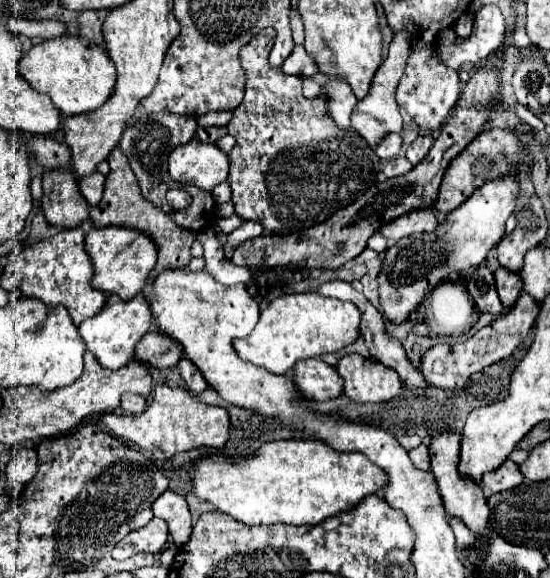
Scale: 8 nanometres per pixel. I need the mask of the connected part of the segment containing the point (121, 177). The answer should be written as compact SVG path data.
M114 148L108 156L108 164L110 164L110 172L106 176L106 188L104 188L104 196L100 200L98 206L90 208L90 218L94 220L94 226L102 228L102 226L124 226L124 228L136 228L146 232L148 236L152 236L152 240L158 246L158 262L154 266L154 272L150 276L150 284L160 276L160 272L166 270L184 270L190 262L190 246L196 240L194 232L188 232L180 226L176 226L168 214L162 212L162 208L152 206L148 200L142 198L140 188L136 184L134 172L130 170L130 164L126 160L126 156L120 152L120 148Z

